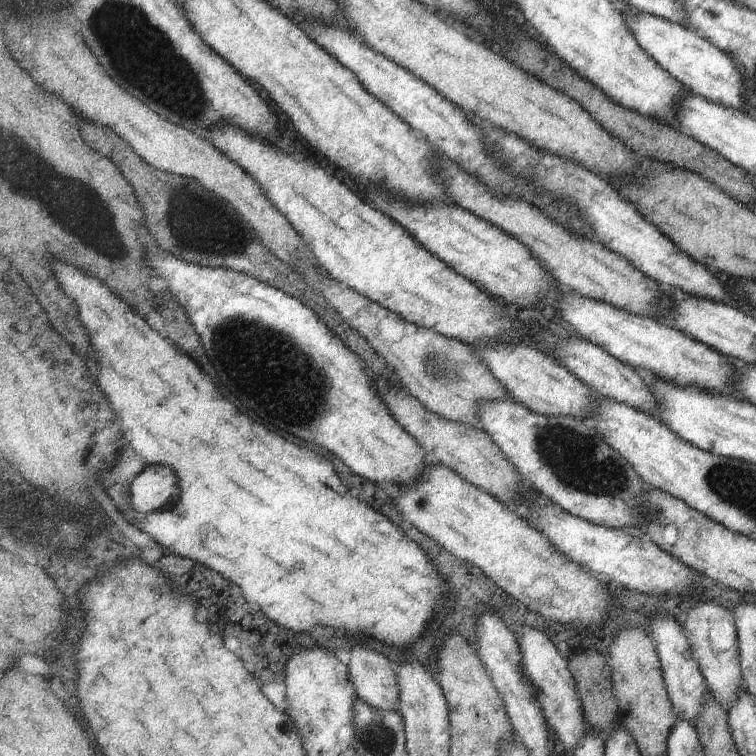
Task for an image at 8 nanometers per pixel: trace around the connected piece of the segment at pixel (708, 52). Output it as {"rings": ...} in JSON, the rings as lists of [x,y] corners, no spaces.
{"rings":[[[623,10],[626,23],[635,33],[639,44],[666,70],[669,71],[677,80],[680,80],[691,93],[703,97],[705,100],[713,101],[715,104],[725,105],[727,108],[737,109],[739,112],[745,112],[745,105],[741,100],[743,94],[743,78],[739,76],[737,68],[731,64],[727,58],[727,53],[723,56],[723,51],[717,48],[712,41],[701,37],[689,27],[678,25],[670,20],[656,17],[655,15],[635,10]]]}

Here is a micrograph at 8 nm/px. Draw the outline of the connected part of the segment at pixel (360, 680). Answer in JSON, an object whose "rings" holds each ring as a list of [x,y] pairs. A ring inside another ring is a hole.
{"rings":[[[352,648],[348,667],[359,698],[373,708],[400,712],[400,683],[394,663],[369,648]]]}

